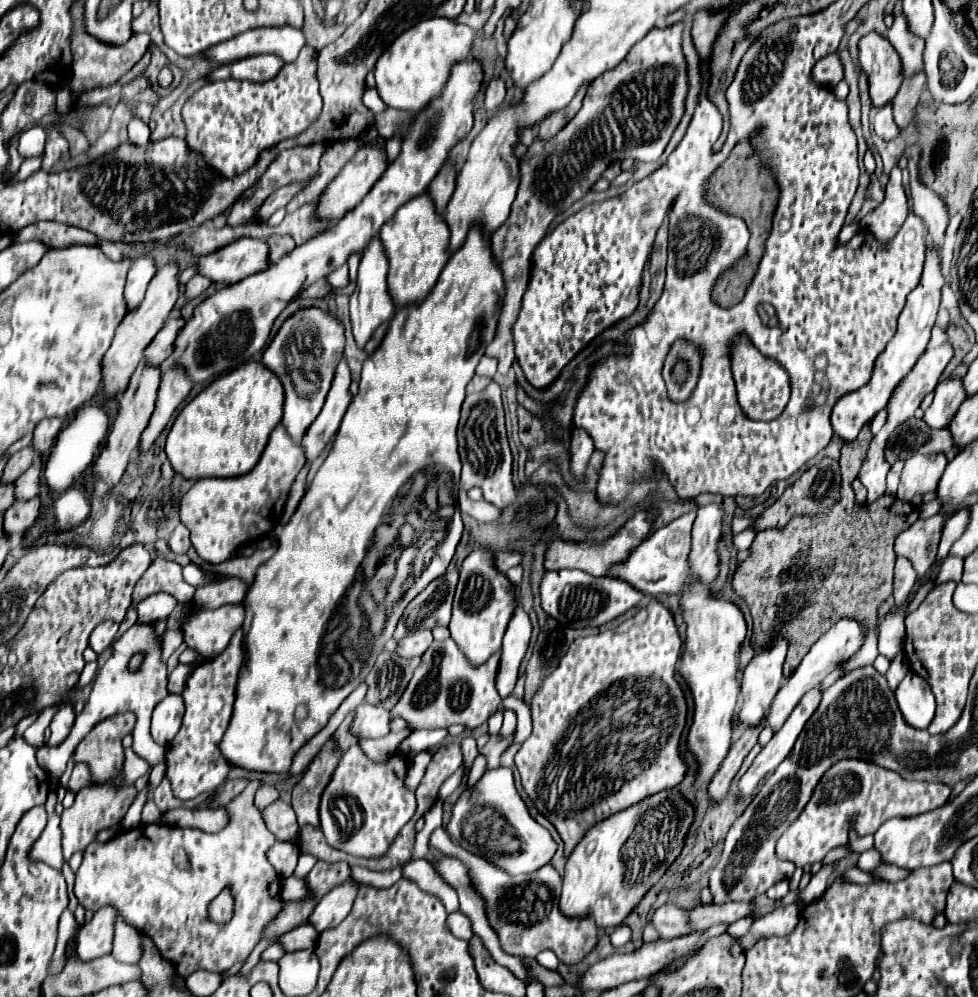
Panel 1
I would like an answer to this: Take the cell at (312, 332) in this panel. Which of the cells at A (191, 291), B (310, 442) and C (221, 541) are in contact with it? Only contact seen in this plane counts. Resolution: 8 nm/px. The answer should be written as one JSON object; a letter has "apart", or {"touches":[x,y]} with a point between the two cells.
{"A":"apart","B":{"touches":[324,400]},"C":{"touches":[289,434]}}

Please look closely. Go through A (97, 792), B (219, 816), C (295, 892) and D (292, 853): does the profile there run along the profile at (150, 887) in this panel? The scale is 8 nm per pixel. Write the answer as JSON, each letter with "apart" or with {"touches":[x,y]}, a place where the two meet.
{"A":{"touches":[88,844]},"B":{"touches":[201,828]},"C":{"touches":[279,890]},"D":{"touches":[269,862]}}

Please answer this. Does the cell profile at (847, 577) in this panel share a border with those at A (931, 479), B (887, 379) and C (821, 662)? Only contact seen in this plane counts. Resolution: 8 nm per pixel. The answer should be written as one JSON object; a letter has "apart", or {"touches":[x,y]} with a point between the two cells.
{"A":{"touches":[902,500]},"B":{"touches":[858,433]},"C":{"touches":[819,638]}}

